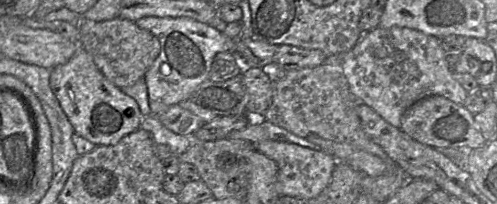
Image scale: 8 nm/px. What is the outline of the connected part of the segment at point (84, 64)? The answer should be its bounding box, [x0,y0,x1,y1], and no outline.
[24,18,143,146]

